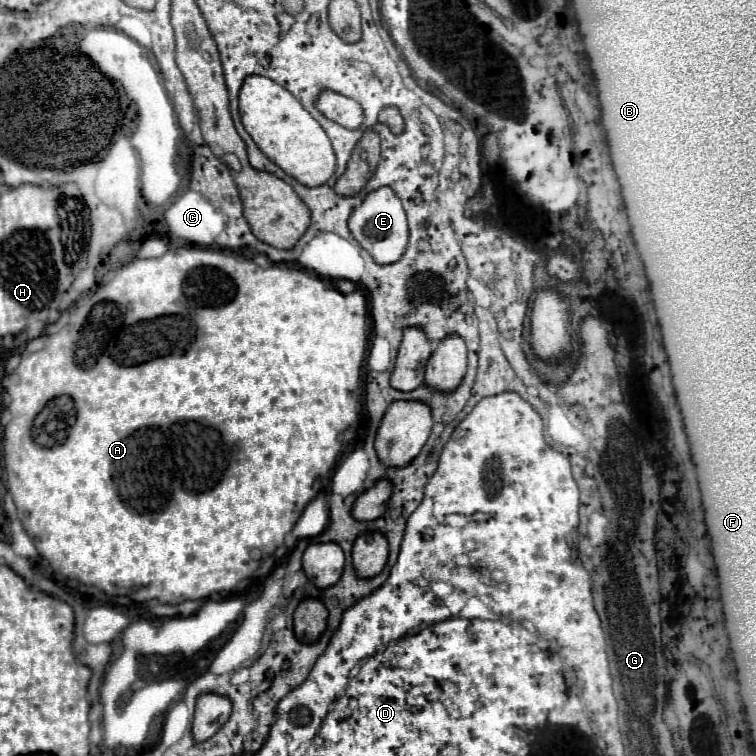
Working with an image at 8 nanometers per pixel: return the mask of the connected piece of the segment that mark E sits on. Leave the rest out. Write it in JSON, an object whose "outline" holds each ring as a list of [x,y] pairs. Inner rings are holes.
{"outline":[[[379,187],[375,191],[367,193],[363,203],[351,211],[349,231],[355,237],[355,241],[371,253],[375,263],[387,265],[387,263],[399,261],[405,251],[409,231],[407,231],[405,209],[403,209],[399,197],[395,195],[395,191],[391,187]]]}

